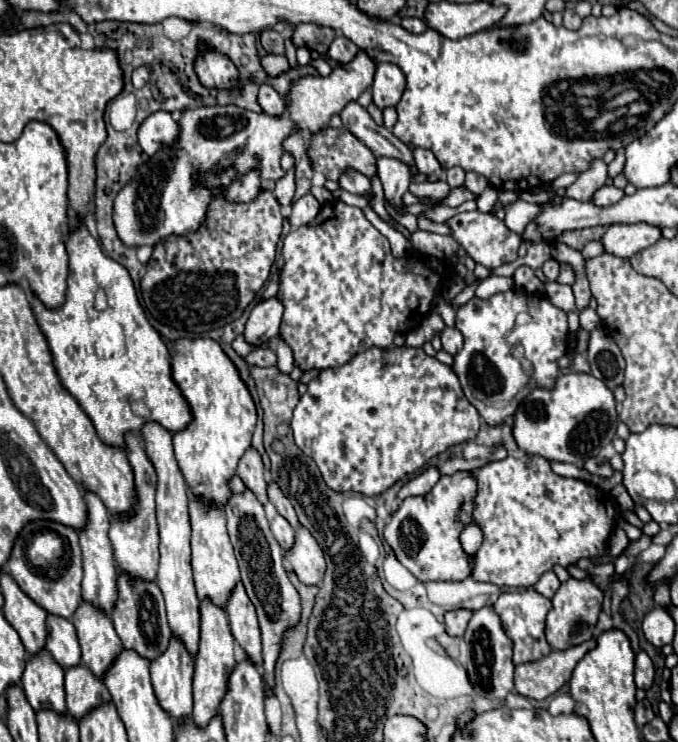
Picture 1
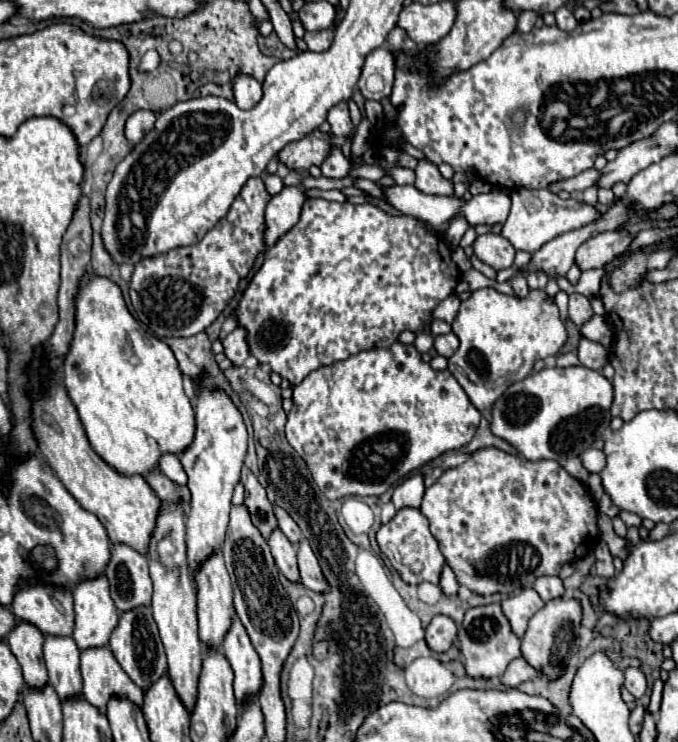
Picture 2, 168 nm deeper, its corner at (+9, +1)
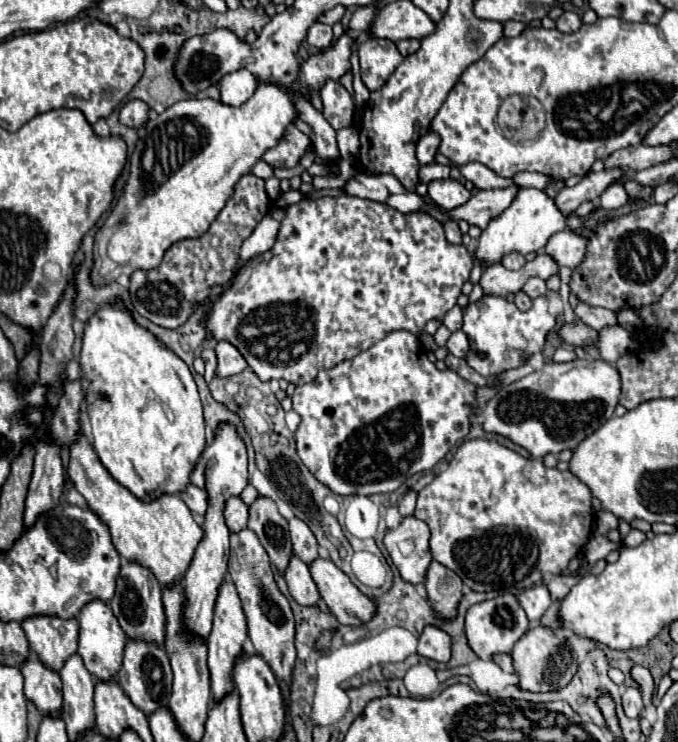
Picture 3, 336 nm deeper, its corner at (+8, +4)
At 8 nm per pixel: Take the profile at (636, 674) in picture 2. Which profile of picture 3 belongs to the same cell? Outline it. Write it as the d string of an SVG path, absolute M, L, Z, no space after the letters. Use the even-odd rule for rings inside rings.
M627 687L627 689L623 691L621 703L623 703L623 711L625 711L627 717L639 719L641 711L643 711L643 699L641 699L641 691L639 691L639 689Z

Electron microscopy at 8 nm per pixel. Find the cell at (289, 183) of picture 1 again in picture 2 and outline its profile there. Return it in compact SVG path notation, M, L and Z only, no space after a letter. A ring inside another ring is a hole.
M264 174L264 184L266 184L266 190L270 196L276 196L282 192L284 184L282 184L282 178L278 174Z

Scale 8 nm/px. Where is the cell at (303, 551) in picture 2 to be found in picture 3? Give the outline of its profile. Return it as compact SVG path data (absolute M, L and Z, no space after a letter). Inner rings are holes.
M315 559L309 569L325 605L339 623L359 627L375 617L377 605L363 595L337 565L327 559Z

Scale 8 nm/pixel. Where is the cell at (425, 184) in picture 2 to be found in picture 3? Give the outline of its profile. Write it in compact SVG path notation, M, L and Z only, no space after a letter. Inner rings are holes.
M445 179L443 183L429 183L429 195L437 205L445 209L461 207L471 197L471 193L459 181L453 179Z

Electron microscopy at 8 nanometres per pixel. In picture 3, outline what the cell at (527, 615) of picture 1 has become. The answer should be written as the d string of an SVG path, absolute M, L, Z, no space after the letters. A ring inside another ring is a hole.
M537 585L537 587L525 589L519 595L519 601L521 601L529 621L537 621L537 619L541 619L541 615L551 605L551 595L549 595L549 589L545 585Z

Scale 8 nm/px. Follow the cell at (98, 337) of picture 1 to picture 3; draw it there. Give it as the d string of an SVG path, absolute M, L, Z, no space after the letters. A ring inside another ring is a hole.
M111 303L111 309L99 307L85 325L79 363L87 375L85 393L93 429L93 447L109 475L141 501L163 493L183 493L189 485L189 475L205 449L203 407L189 367L173 351L163 347L155 335L139 327L119 303ZM150 393L155 399L147 401Z

